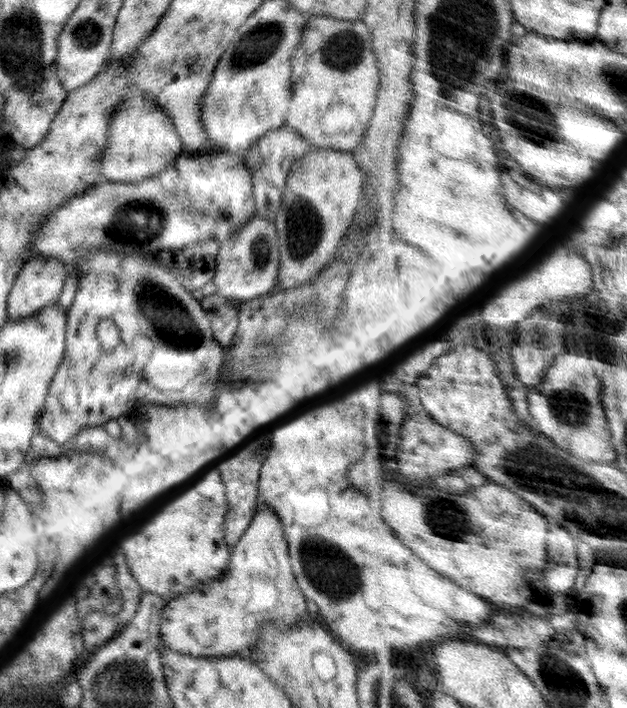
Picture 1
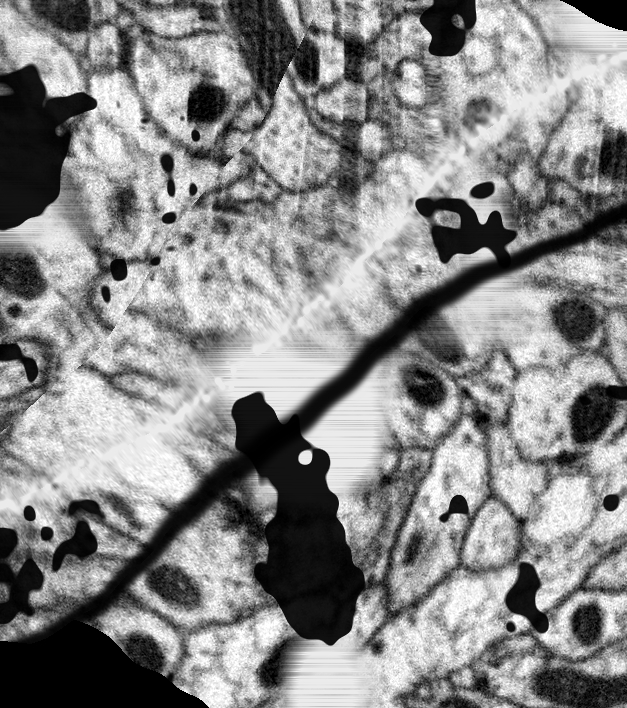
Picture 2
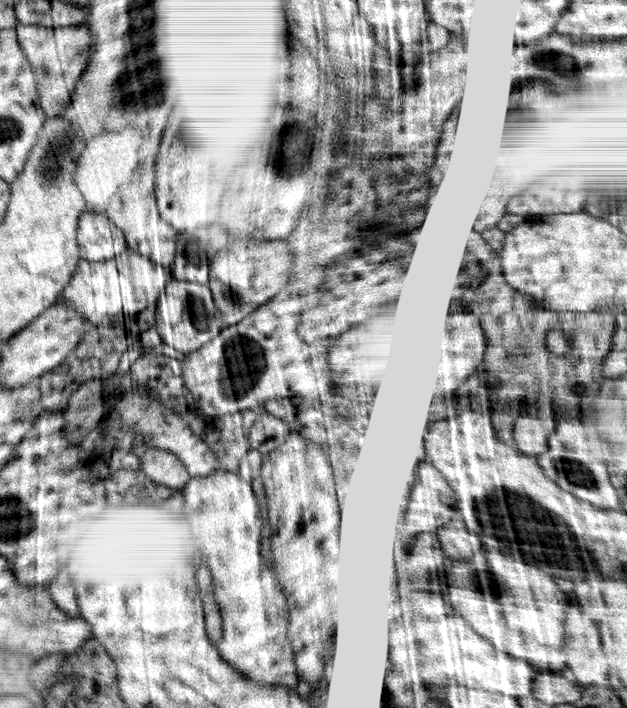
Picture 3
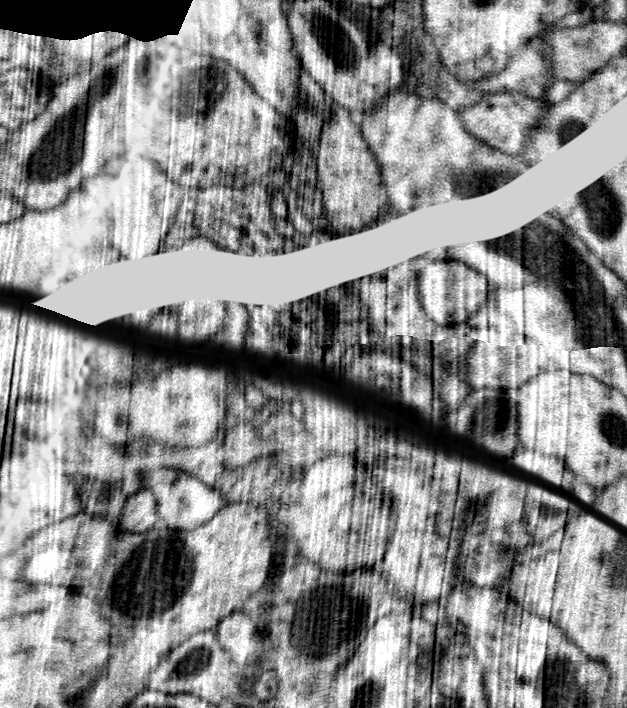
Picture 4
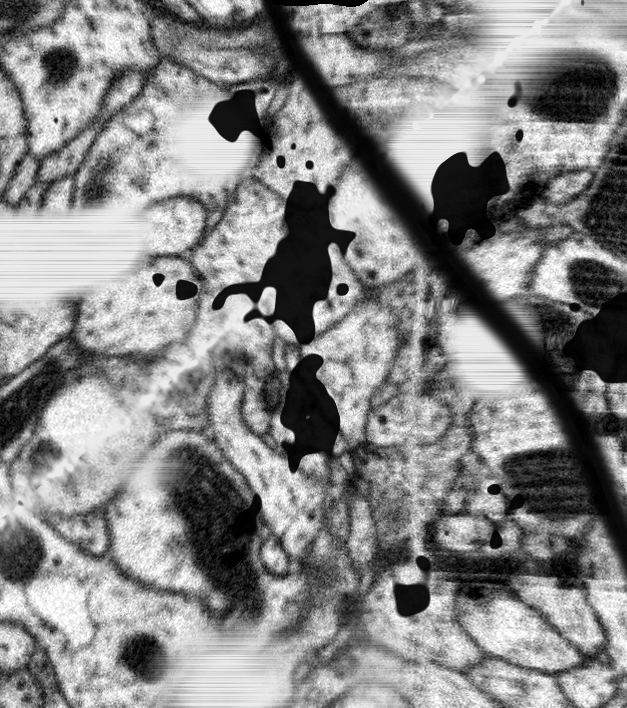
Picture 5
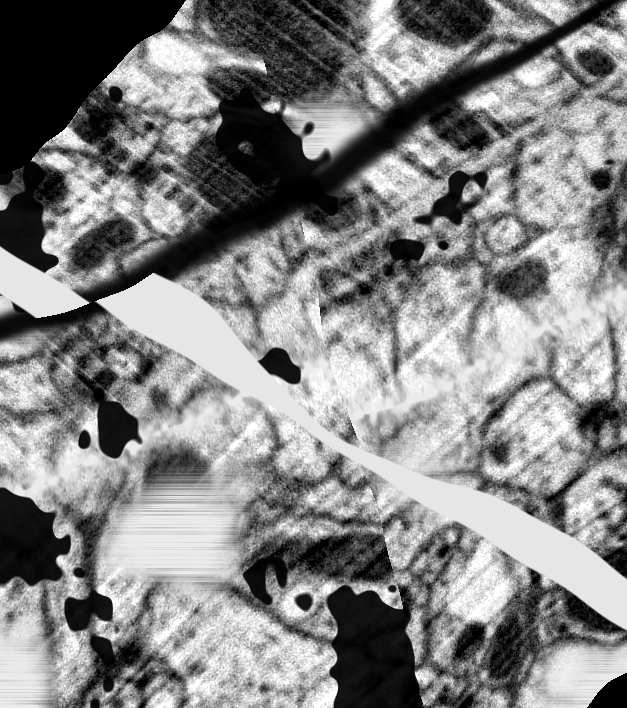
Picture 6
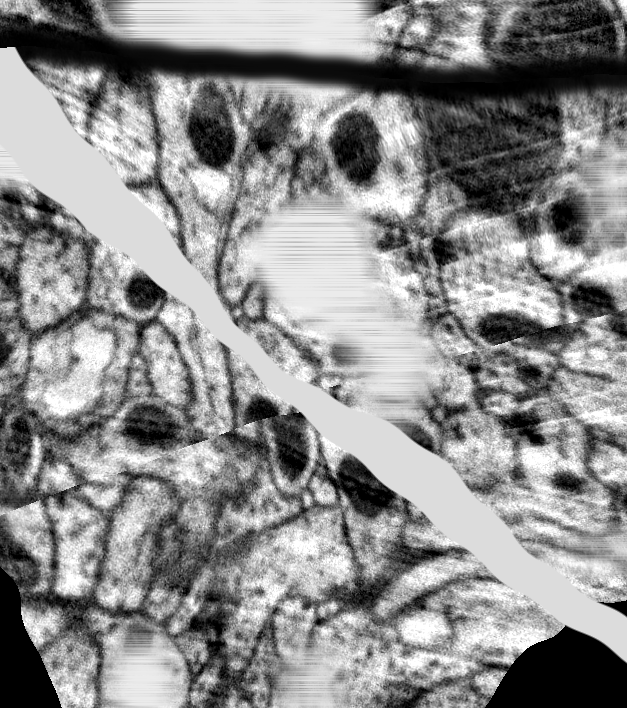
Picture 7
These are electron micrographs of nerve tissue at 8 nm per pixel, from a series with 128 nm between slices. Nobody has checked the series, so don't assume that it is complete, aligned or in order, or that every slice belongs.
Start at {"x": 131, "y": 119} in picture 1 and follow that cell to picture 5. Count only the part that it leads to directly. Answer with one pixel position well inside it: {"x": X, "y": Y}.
{"x": 171, "y": 229}

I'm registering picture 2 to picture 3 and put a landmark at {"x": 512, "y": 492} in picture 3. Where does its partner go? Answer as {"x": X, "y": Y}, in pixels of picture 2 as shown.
{"x": 275, "y": 111}

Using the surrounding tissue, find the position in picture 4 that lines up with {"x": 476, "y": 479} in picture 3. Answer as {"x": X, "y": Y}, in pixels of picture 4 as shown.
{"x": 202, "y": 554}

